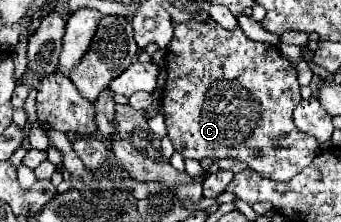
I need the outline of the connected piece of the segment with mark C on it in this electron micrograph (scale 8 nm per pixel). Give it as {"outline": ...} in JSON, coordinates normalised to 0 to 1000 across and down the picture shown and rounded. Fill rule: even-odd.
{"outline":[[[560,81],[537,108],[513,108],[513,153],[490,225],[490,378],[478,396],[472,486],[490,613],[543,721],[683,712],[801,820],[842,820],[930,703],[935,649],[894,595],[877,595],[853,541],[865,477],[883,459],[877,369],[859,288],[824,252],[812,207],[730,180],[707,126],[660,135],[625,81],[607,99]]]}

